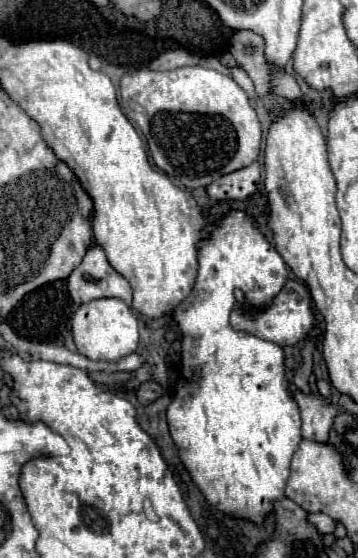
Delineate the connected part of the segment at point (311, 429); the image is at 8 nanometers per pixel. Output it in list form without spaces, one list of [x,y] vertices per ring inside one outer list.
[[[290,383],[292,399],[298,403],[302,415],[302,437],[316,443],[326,443],[328,431],[336,417],[336,407],[318,393],[304,393]]]

